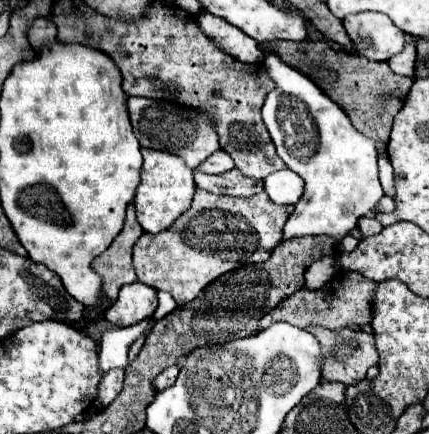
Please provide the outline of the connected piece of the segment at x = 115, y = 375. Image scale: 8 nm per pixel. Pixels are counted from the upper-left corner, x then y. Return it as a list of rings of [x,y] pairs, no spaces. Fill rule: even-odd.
[[[113,368],[109,372],[103,372],[101,380],[99,380],[99,388],[97,388],[97,402],[101,406],[107,406],[115,400],[115,396],[121,392],[123,388],[123,370],[121,368]]]

